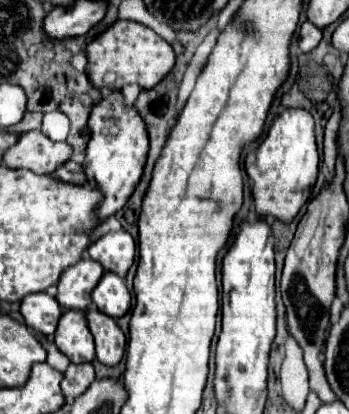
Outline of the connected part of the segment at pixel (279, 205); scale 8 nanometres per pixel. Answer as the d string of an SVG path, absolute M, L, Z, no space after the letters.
M302 108L284 110L270 126L266 138L246 156L246 172L252 180L252 196L260 218L274 216L280 222L292 222L300 208L310 200L318 176L318 148L314 138L314 120Z

